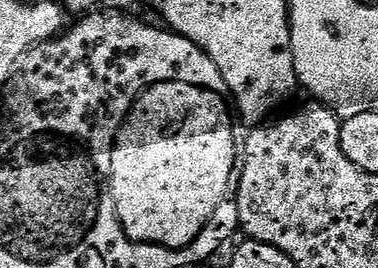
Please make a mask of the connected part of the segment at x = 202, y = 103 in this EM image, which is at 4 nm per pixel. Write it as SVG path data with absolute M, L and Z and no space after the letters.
M187 82L152 84L137 97L133 109L129 112L129 117L117 134L117 141L113 143L111 166L107 170L109 189L113 195L117 217L121 225L125 227L127 238L131 238L136 244L161 244L165 248L186 248L201 233L203 226L207 226L211 214L219 210L219 202L223 202L230 195L231 185L235 180L235 169L239 164L239 136L237 140L236 134L233 133L233 120L229 117L229 108L225 105L225 98L222 93L212 92Z

